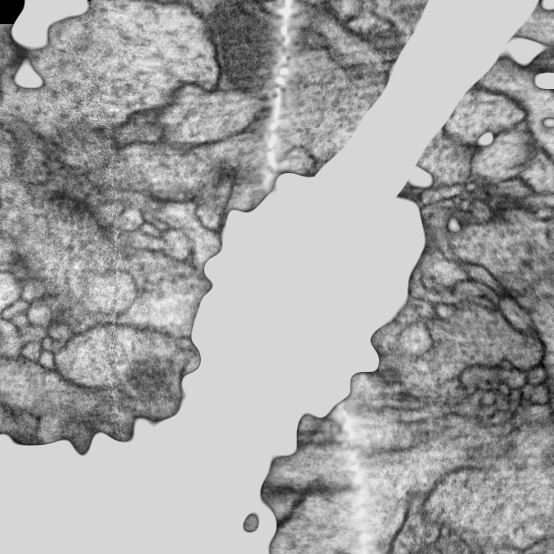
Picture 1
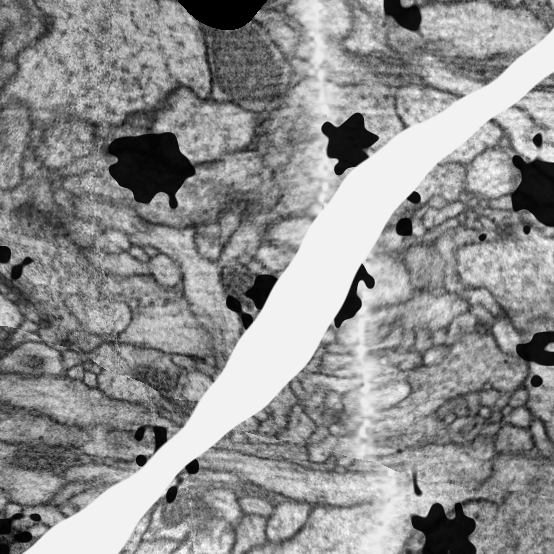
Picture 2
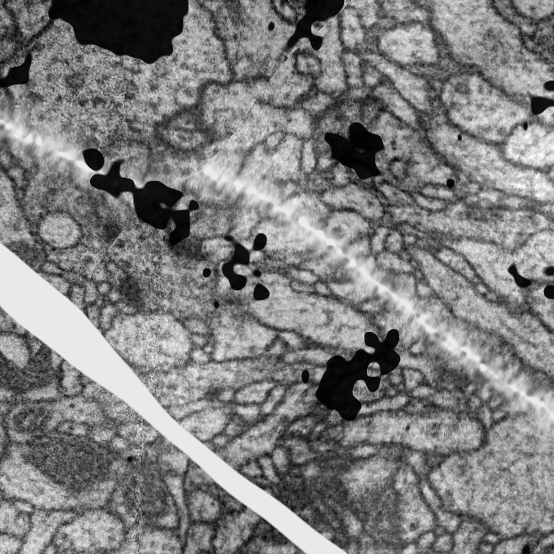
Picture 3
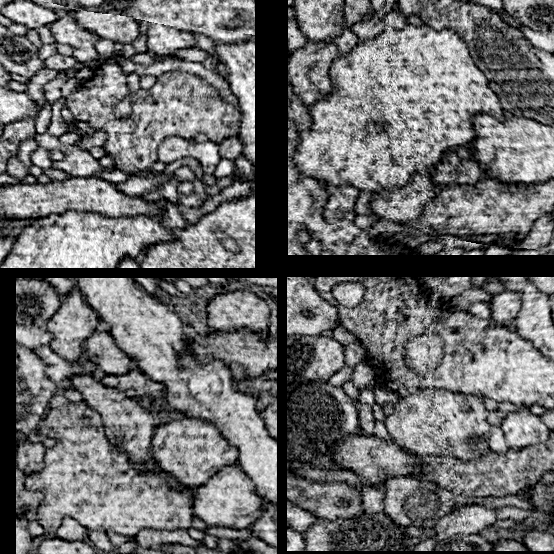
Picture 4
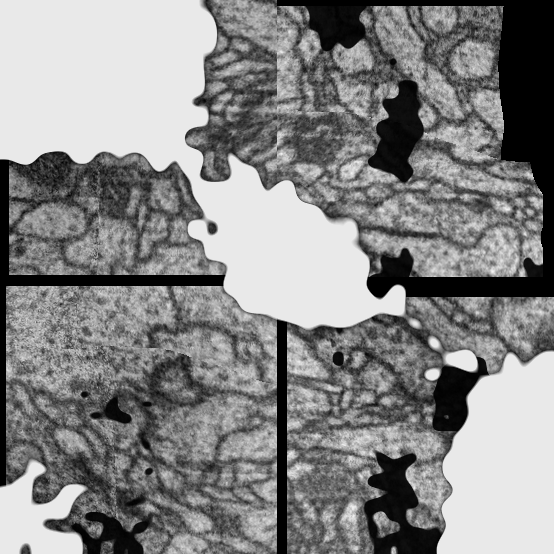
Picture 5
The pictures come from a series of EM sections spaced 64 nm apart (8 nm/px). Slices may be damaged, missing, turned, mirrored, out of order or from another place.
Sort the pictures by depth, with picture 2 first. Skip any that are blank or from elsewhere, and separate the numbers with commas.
2, 1, 4, 3, 5

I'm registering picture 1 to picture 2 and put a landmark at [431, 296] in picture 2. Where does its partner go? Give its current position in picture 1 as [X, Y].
[432, 258]

